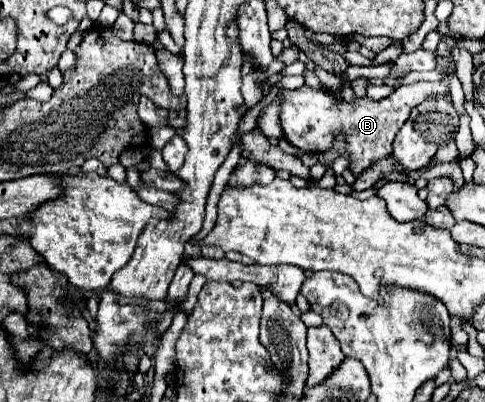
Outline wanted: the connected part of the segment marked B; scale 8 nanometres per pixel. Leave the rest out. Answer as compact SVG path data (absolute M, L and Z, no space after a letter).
M419 81L419 83L413 83L413 85L401 85L397 87L389 97L381 99L381 101L373 101L369 97L361 97L361 99L355 99L353 103L345 103L341 99L335 99L327 89L311 89L307 85L299 87L299 89L283 89L283 94L286 96L285 105L285 139L295 145L297 149L305 151L305 153L325 153L333 147L333 141L339 133L345 135L345 155L349 155L349 169L355 177L359 177L373 159L381 159L381 157L387 157L391 155L391 143L393 143L393 137L397 135L397 131L401 129L401 125L407 121L409 117L409 111L419 103L419 101L425 101L429 95L443 95L449 91L447 85L443 83L425 83L425 81Z

